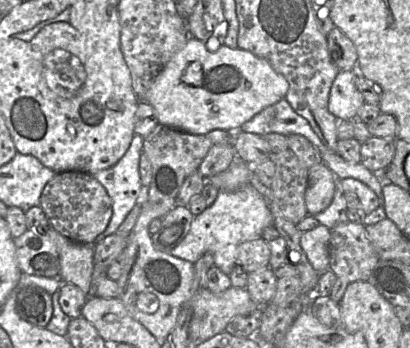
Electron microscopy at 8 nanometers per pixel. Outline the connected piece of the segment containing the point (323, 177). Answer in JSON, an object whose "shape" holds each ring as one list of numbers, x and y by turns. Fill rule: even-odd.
{"shape":[[323,163,309,169,305,204,309,215,314,216,327,209,335,194,335,174]]}

